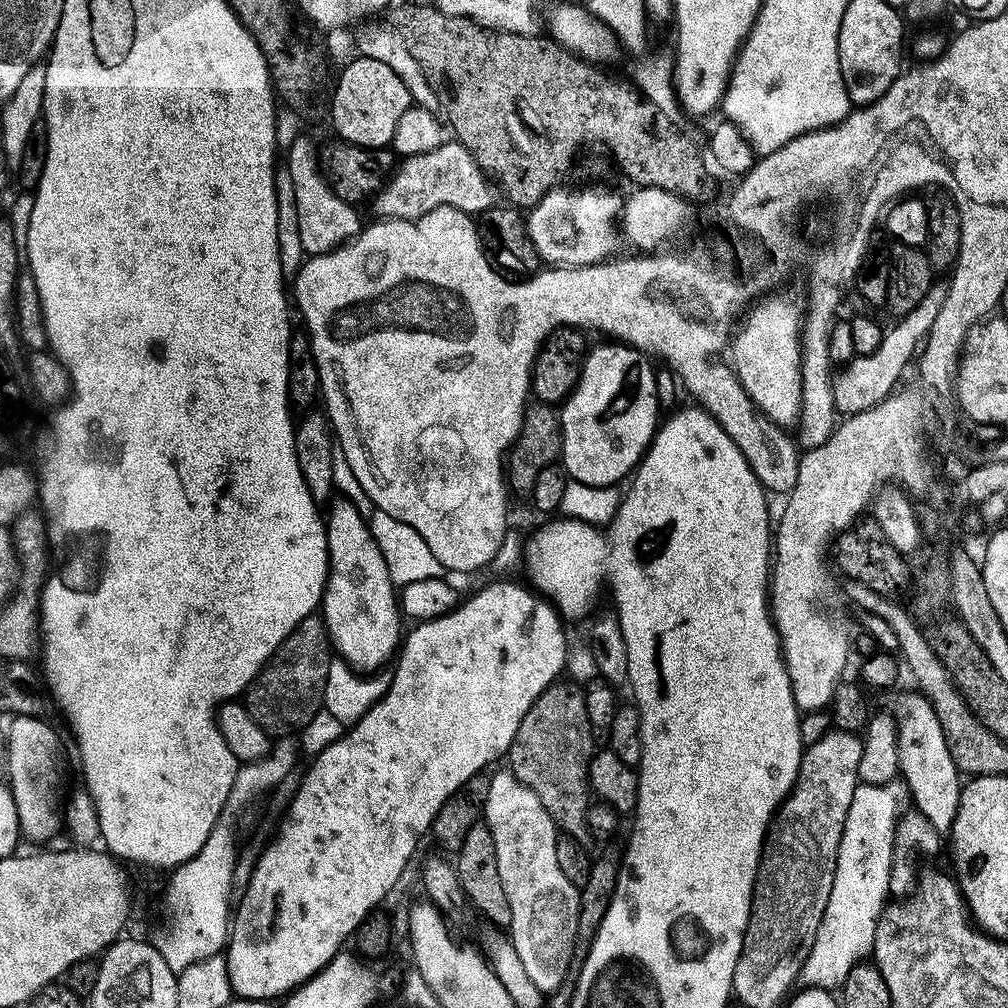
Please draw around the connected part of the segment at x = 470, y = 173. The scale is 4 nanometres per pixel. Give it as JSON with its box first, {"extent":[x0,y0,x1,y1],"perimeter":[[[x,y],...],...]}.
{"extent":[370,142,498,220],"perimeter":[[[443,142],[428,153],[403,157],[388,177],[388,183],[371,201],[370,207],[377,212],[375,215],[385,220],[417,220],[439,208],[457,208],[477,214],[495,205],[498,192],[493,181],[471,156],[470,150],[452,144]]]}

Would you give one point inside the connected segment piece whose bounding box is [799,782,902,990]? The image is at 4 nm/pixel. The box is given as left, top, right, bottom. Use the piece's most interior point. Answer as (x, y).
(845, 936)

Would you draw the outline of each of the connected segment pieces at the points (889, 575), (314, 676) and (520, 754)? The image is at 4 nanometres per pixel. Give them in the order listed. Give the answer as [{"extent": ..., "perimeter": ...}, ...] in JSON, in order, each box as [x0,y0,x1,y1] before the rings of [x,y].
[{"extent":[836,515,914,598],"perimeter":[[[875,515],[861,517],[853,528],[840,533],[836,539],[837,546],[836,564],[846,572],[847,577],[861,581],[872,590],[894,598],[900,598],[902,594],[907,595],[911,591],[914,577],[911,563],[889,542]]]},{"extent":[242,614,334,738],"perimeter":[[[316,614],[302,618],[242,696],[254,722],[272,738],[288,738],[299,733],[324,707],[323,690],[333,659],[334,649],[323,619]]]},{"extent":[506,679,598,846],"perimeter":[[[557,679],[532,703],[530,710],[526,710],[514,734],[514,742],[508,747],[506,761],[518,781],[532,788],[541,799],[557,826],[580,824],[574,829],[574,835],[581,844],[588,846],[594,840],[587,826],[590,807],[588,767],[598,740],[592,734],[590,718],[586,715],[583,687],[564,679]]]}]

